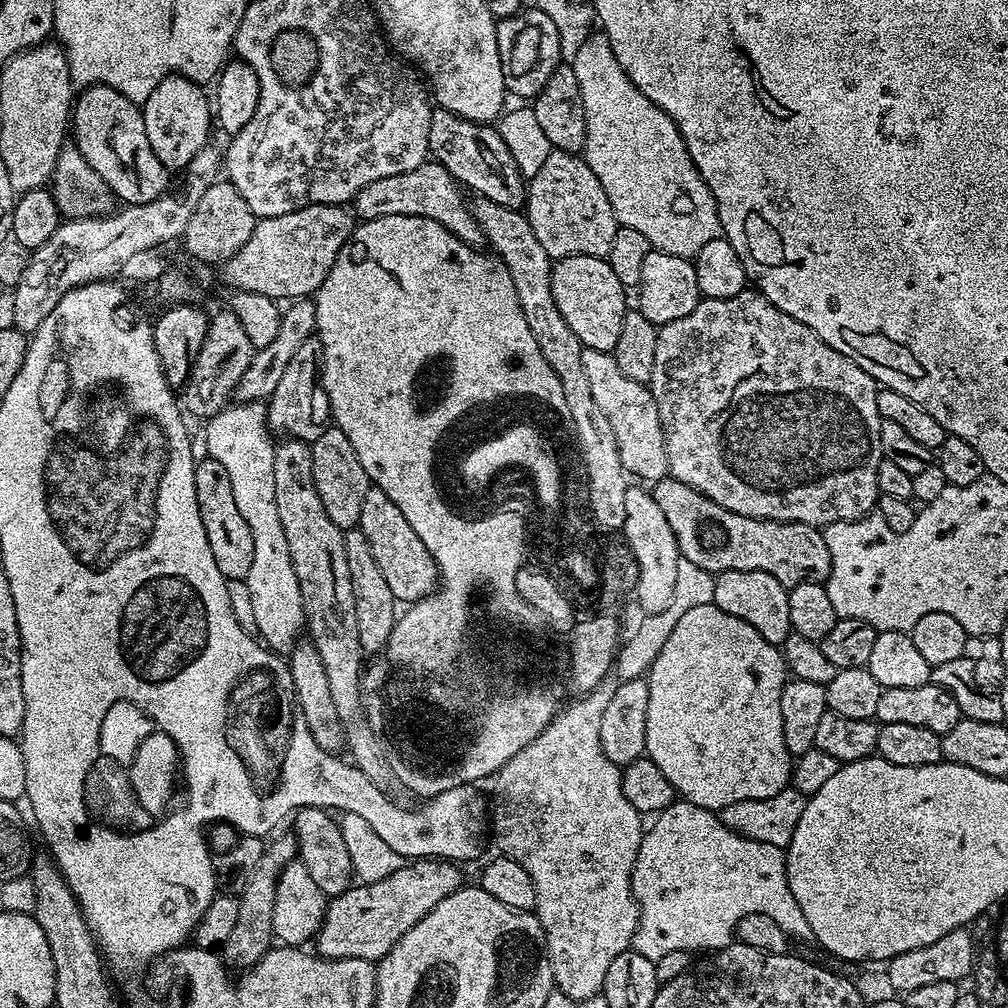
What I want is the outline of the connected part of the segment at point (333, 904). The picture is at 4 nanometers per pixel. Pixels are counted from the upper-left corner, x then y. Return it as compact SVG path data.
M435 858L414 860L390 874L390 878L382 878L382 882L357 883L347 888L341 896L331 897L322 926L314 937L315 951L325 960L362 958L378 962L399 942L402 934L409 932L422 918L426 918L426 914L430 914L430 910L434 910L434 906L438 906L438 902L461 887L460 872L456 868L459 867L455 863L441 862Z

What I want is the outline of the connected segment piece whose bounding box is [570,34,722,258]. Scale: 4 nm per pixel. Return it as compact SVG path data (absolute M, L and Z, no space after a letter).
M603 34L588 36L586 42L582 42L576 57L571 60L570 67L574 70L574 78L578 78L578 90L582 90L582 110L586 114L586 138L584 139L582 159L590 166L590 170L594 170L594 174L598 174L598 182L602 182L602 190L606 190L606 198L610 198L610 206L616 215L617 225L621 228L638 230L638 234L643 234L646 242L655 251L689 258L696 257L698 250L702 250L702 246L706 246L706 242L721 239L720 219L714 202L714 194L710 194L706 182L702 182L702 174L698 174L698 170L690 158L690 154L686 150L686 142L682 138L678 126L674 126L671 118L658 106L654 106L654 102L650 102L650 98L646 98L640 93L634 86L634 82L630 82L630 78L624 73L622 66L618 66L618 62L614 58L614 50L610 50L607 36Z

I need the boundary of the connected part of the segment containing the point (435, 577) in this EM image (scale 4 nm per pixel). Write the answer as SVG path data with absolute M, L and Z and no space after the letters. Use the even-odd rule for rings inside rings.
M370 486L366 490L358 526L362 534L366 534L374 559L378 561L378 567L382 569L382 575L385 576L396 601L415 602L437 591L441 574L430 550L426 550L422 538L414 534L414 526L410 526L410 522L402 518L402 510L398 510L398 506L394 506L394 502L386 498L382 489Z

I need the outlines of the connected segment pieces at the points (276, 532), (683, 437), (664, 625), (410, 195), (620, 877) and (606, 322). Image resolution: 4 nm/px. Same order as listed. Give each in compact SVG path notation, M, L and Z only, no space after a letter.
M238 402L233 406L225 406L217 416L211 417L207 421L208 429L204 432L204 444L208 447L207 455L211 459L222 462L222 466L226 466L226 474L230 474L230 486L234 489L234 502L238 506L238 511L242 513L242 518L246 518L246 526L250 526L250 534L254 534L254 566L250 566L250 574L248 575L248 585L250 586L250 599L254 606L254 622L256 623L256 632L259 639L263 641L267 647L271 648L277 654L291 653L301 639L302 633L306 628L306 613L302 606L302 590L298 590L298 574L294 574L294 562L290 562L290 546L286 546L286 534L282 531L282 521L278 519L278 502L274 498L274 454L276 453L276 444L268 441L270 437L270 429L268 427L268 409L260 402Z
M745 290L734 294L734 298L701 299L700 304L694 306L694 310L690 310L690 314L686 314L686 318L674 318L674 322L659 325L656 330L656 341L654 342L654 374L652 375L650 387L652 389L654 402L658 406L658 418L662 422L662 434L666 442L666 458L668 459L668 470L671 479L677 480L678 482L686 482L686 486L690 486L694 490L706 494L706 498L718 502L718 506L726 506L726 510L734 510L734 514L742 514L743 516L754 518L755 520L798 522L799 524L809 524L819 529L823 529L825 526L833 524L834 522L861 520L862 517L868 515L869 512L877 507L878 497L880 496L877 474L878 466L882 459L882 453L880 451L881 419L878 414L878 402L876 401L878 391L876 381L870 378L870 374L866 374L866 370L862 370L862 366L858 366L858 362L854 362L850 358L838 354L838 350L834 350L826 342L822 342L822 338L818 338L818 334L814 334L814 330L810 330L810 326L806 326L802 322L798 322L798 318L790 318L790 314L778 310L778 306L771 304L762 293L755 290Z
M685 556L678 558L678 574L674 581L674 598L666 605L666 610L658 610L643 617L644 621L629 634L623 637L614 661L614 672L620 680L639 680L647 673L649 666L658 658L662 646L666 646L666 638L670 638L670 630L678 626L678 618L686 614L686 610L694 610L694 606L706 606L714 598L713 573L702 570L702 566L694 566Z
M426 162L414 170L406 170L406 174L378 178L378 182L362 186L362 190L354 199L356 206L354 212L361 221L386 218L394 214L434 218L434 222L446 226L446 230L450 230L459 240L465 240L466 243L476 246L482 240L480 227L472 217L469 201L467 199L464 201L463 194L465 195L461 185L444 167L435 162Z
M605 678L596 688L577 695L575 697L577 700L573 704L565 703L562 711L552 719L546 730L542 730L542 734L538 734L538 738L534 738L534 742L530 742L530 746L523 748L514 758L510 758L510 762L502 765L494 777L496 789L493 790L492 796L490 792L491 835L493 837L496 835L496 844L500 847L497 849L514 862L518 862L518 866L522 866L522 870L526 870L526 874L530 874L530 878L534 878L534 890L536 891L534 911L540 928L544 931L543 942L552 967L552 983L555 991L561 992L571 1000L595 1000L603 993L606 970L610 970L610 962L614 962L614 958L618 958L618 954L631 949L632 939L640 921L640 907L637 906L632 893L632 867L638 858L640 840L646 831L646 824L645 821L640 821L643 820L642 814L638 810L634 810L634 806L630 806L630 802L626 802L626 796L622 794L621 765L610 762L610 758L606 758L606 754L602 750L602 717L604 717L606 706L610 703L610 698L614 698L616 685L615 679Z
M567 256L555 261L552 266L550 290L554 290L558 314L566 318L566 326L570 326L574 334L578 334L585 348L611 353L616 349L626 311L626 290L622 282L618 282L618 274L614 274L605 257Z

